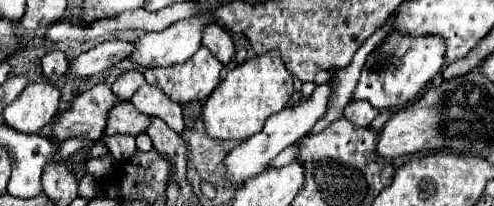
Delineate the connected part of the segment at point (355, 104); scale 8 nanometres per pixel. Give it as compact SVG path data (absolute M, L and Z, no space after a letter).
M352 101L344 109L344 117L354 125L354 127L368 127L376 117L378 109L368 105L368 101Z

